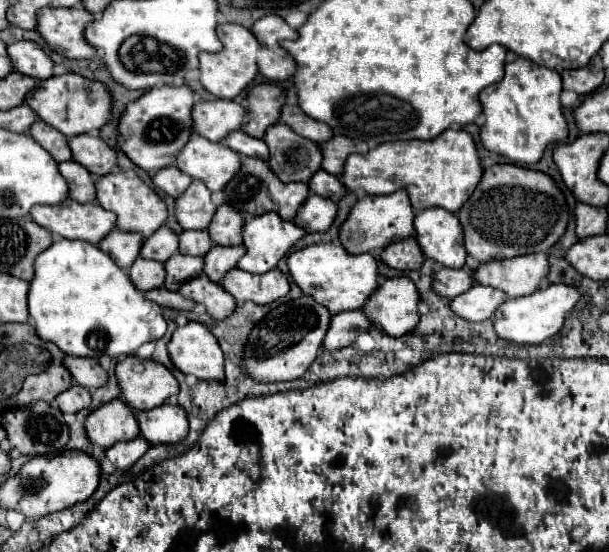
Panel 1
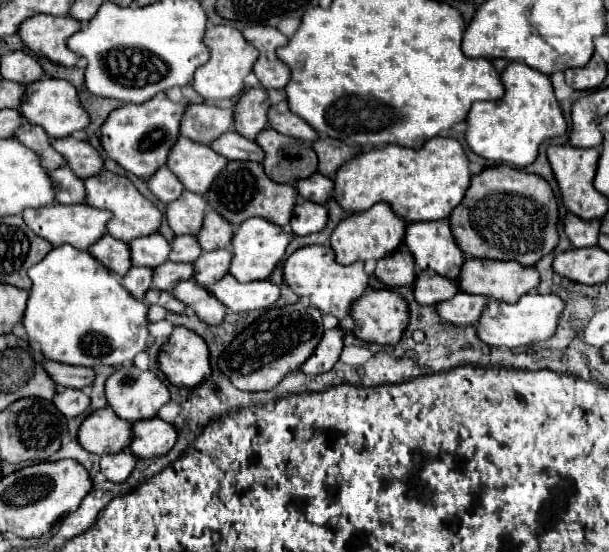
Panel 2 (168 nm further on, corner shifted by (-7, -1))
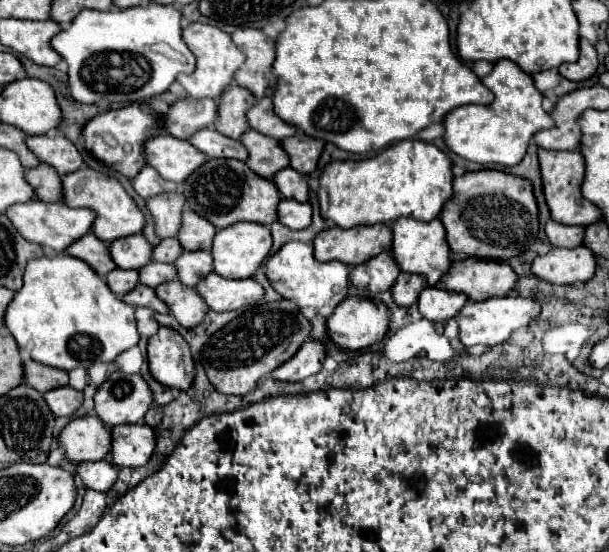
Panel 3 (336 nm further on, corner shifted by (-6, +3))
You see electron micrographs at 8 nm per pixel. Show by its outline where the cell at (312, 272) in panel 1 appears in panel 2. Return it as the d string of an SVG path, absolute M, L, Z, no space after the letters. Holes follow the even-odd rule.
M304 246L284 262L284 280L298 296L308 296L322 314L332 314L342 320L350 316L352 304L366 292L370 276L364 272L364 262L350 266L338 264L330 246Z

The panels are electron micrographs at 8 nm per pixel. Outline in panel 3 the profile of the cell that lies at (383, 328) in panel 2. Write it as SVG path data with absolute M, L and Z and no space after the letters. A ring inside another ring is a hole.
M347 298L327 318L327 334L339 350L363 350L385 338L389 312L369 298Z

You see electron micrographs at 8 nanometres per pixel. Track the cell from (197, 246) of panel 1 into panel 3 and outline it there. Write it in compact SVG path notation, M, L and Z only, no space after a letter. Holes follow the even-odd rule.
M165 238L165 240L161 240L153 248L151 256L153 256L155 262L169 262L169 264L173 264L179 258L181 252L183 252L183 248L181 248L181 244L179 244L177 238Z

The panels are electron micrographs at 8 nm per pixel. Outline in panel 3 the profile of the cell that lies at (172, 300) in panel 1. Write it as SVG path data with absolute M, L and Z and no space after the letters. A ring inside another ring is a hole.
M137 284L137 286L135 286L131 292L127 292L121 300L125 300L125 302L131 304L131 306L151 308L151 310L155 310L155 312L159 312L159 314L167 314L167 312L169 312L167 304L163 304L163 302L157 298L155 290L153 290L153 288L147 288L147 286L143 286L143 284Z

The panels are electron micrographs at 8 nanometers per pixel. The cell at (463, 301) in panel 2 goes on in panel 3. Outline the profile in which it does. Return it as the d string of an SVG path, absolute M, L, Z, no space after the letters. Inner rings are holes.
M423 288L417 306L423 318L431 322L447 322L459 314L465 302L467 302L465 294L439 288Z

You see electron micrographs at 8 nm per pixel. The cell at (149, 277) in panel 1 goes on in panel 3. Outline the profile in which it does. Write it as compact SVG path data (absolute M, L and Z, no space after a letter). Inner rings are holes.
M115 268L115 270L111 270L111 272L107 274L105 282L107 282L107 286L111 288L111 292L115 292L115 296L121 298L121 296L125 296L129 290L135 288L135 284L139 282L139 276L137 276L135 270L119 270L119 268Z

